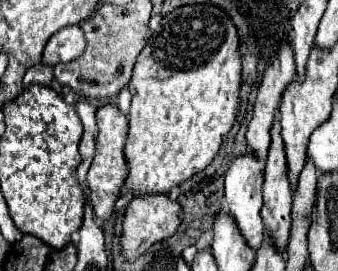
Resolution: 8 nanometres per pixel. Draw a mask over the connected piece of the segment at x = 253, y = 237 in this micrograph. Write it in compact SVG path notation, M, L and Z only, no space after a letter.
M247 154L247 156L239 156L237 160L233 160L229 166L229 172L225 174L225 200L229 204L229 212L235 218L237 228L241 230L241 236L253 250L257 250L257 246L261 246L265 238L265 228L259 216L259 210L263 206L263 196L261 196L263 170L265 170L265 162Z

